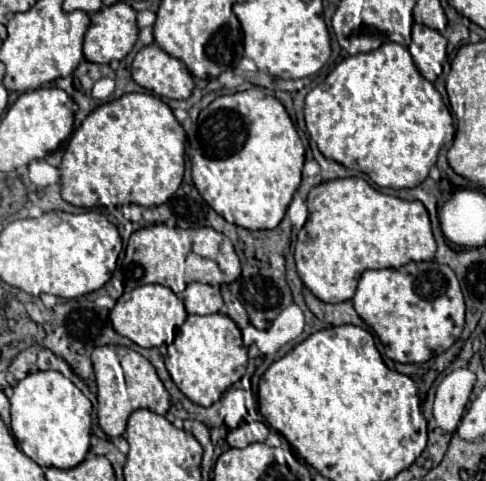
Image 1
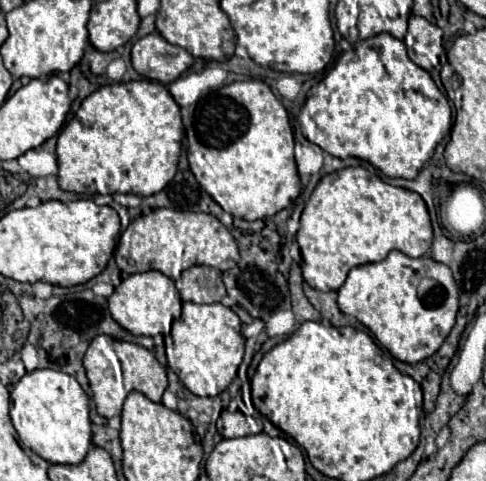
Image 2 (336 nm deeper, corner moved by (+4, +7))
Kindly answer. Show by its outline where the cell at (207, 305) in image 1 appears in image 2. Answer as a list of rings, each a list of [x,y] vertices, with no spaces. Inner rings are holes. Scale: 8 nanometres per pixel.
[[[190,266],[176,280],[176,288],[184,302],[212,304],[226,296],[222,274],[210,266]]]

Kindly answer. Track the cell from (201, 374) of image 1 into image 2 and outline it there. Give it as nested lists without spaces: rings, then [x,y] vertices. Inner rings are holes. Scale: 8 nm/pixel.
[[[184,302],[182,316],[173,322],[171,332],[164,338],[155,336],[155,346],[165,345],[167,366],[170,366],[180,382],[196,396],[218,396],[228,388],[228,384],[234,380],[236,370],[244,356],[244,336],[242,336],[242,322],[236,316],[236,312],[224,304],[194,304]]]

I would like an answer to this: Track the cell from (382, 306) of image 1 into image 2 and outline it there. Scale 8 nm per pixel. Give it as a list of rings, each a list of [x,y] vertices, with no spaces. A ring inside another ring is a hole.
[[[392,250],[382,262],[364,264],[350,270],[346,282],[338,290],[338,308],[362,322],[396,360],[416,364],[430,358],[450,334],[459,310],[459,294],[460,289],[446,264],[426,256],[410,258],[398,250]]]

